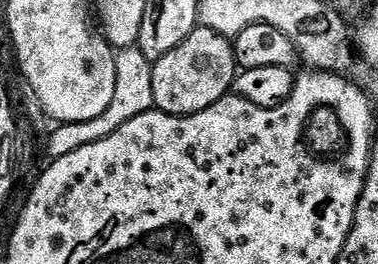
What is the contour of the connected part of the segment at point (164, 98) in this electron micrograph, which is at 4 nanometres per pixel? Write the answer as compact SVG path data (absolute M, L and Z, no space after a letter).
M197 28L175 51L167 51L163 59L153 62L151 91L154 106L160 112L176 117L189 117L219 103L230 92L239 66L233 41L210 29Z

